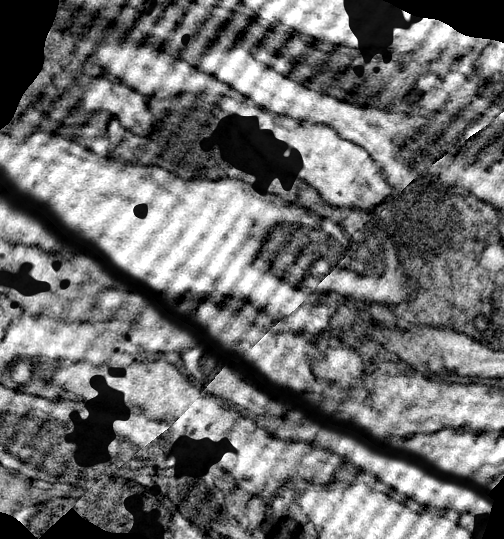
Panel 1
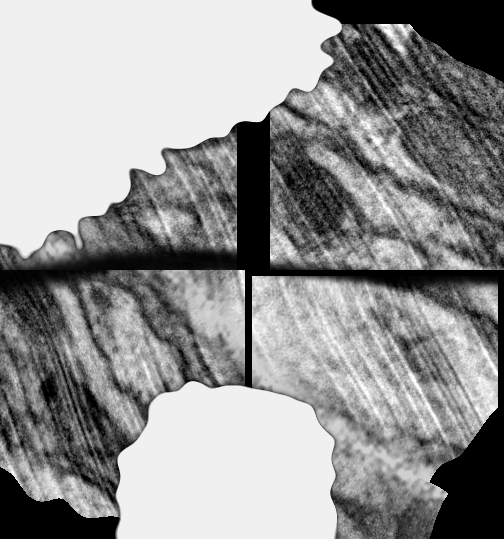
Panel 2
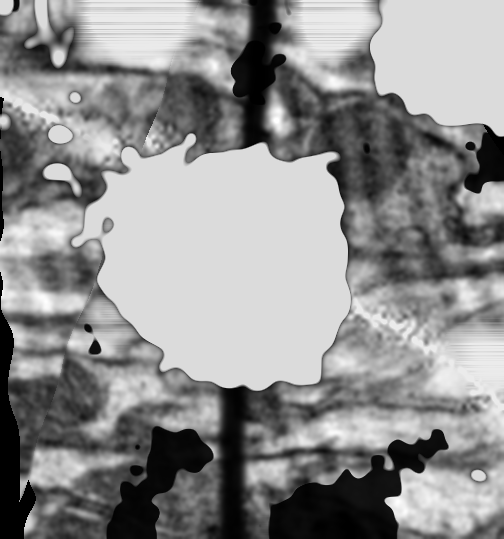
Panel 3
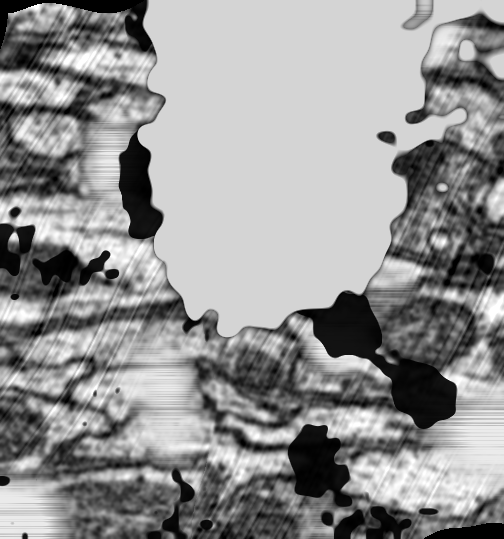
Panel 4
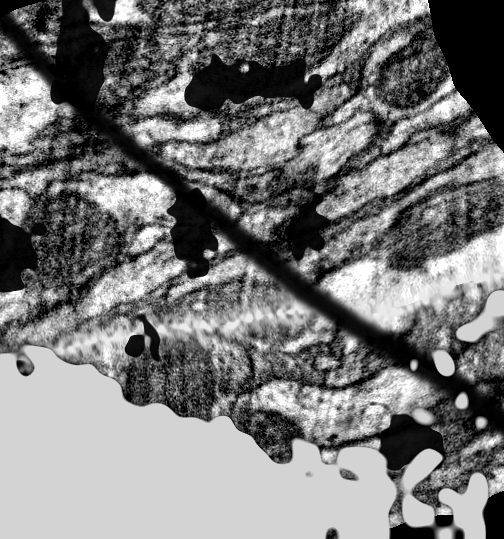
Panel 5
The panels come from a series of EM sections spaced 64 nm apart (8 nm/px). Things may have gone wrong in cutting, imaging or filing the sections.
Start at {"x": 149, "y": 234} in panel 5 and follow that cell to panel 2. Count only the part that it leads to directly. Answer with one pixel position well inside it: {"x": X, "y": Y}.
{"x": 169, "y": 224}

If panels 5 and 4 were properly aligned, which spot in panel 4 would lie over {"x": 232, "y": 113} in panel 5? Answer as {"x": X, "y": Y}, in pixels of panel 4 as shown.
{"x": 187, "y": 471}

